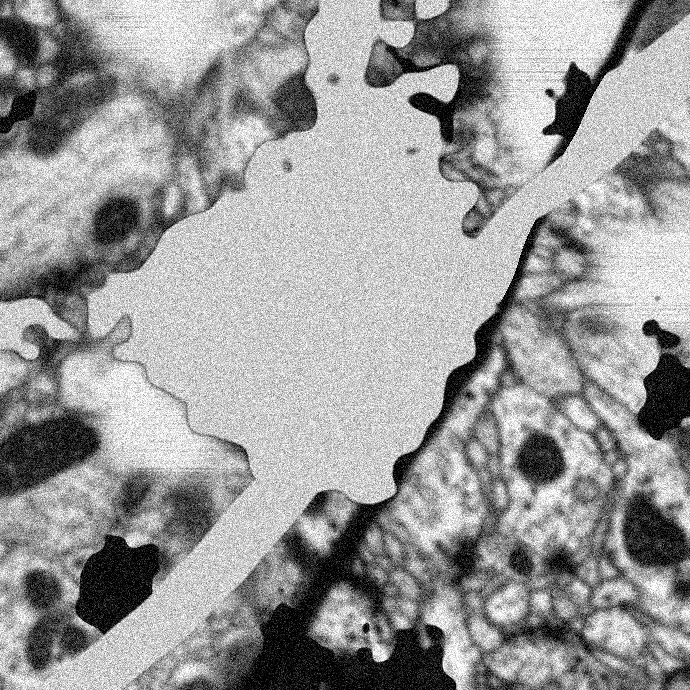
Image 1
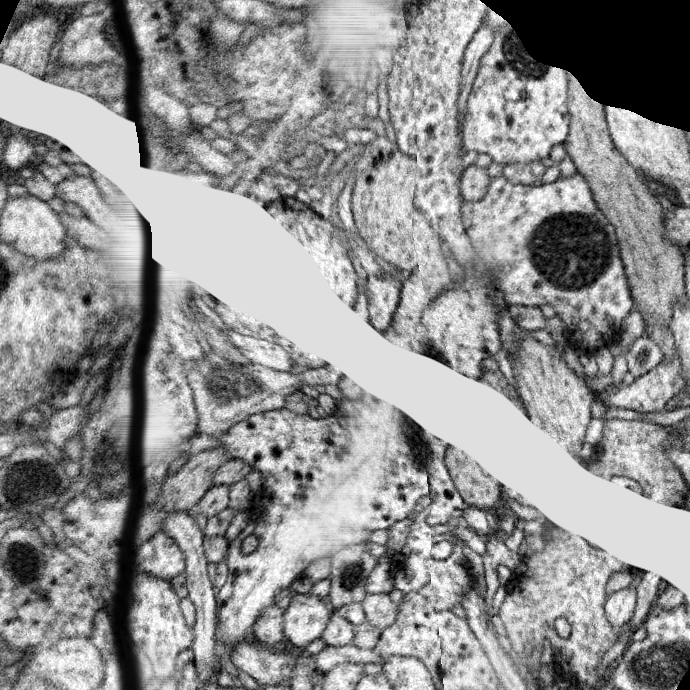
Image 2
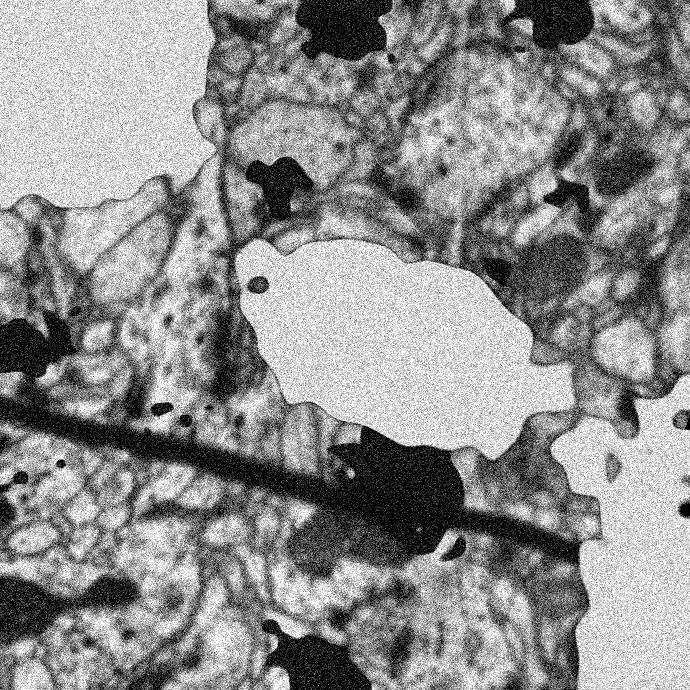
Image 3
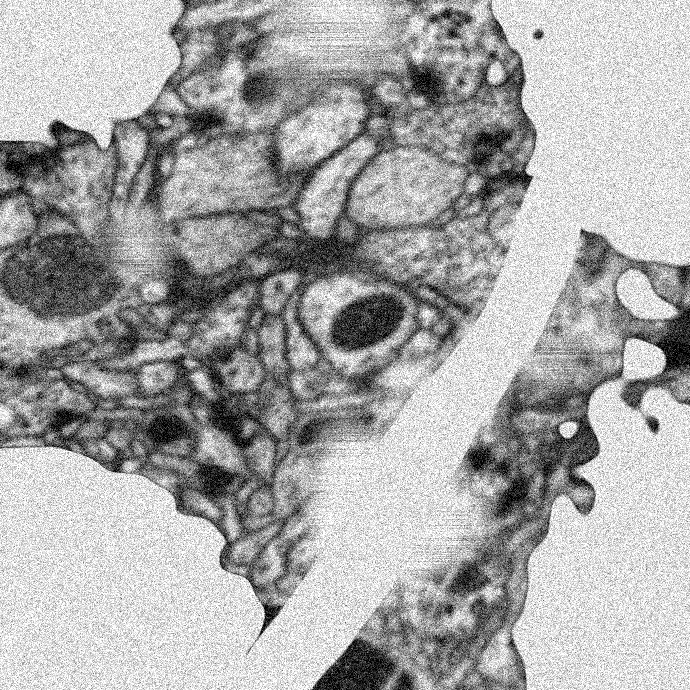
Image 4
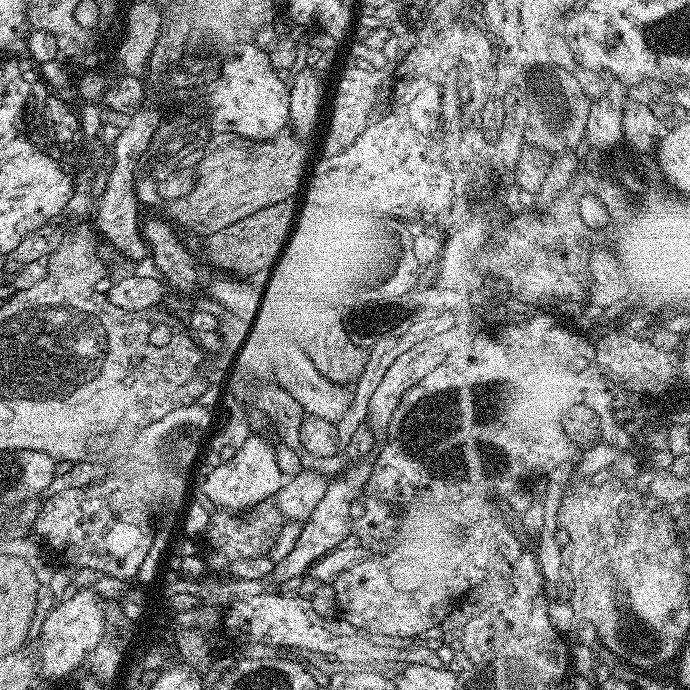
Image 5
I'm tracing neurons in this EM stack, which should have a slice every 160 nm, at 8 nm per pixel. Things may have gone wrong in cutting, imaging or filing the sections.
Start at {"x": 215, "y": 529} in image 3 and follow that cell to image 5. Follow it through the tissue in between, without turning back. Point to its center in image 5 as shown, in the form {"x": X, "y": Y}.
{"x": 344, "y": 560}

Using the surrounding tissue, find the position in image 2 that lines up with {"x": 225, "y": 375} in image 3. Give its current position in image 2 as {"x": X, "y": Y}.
{"x": 339, "y": 425}

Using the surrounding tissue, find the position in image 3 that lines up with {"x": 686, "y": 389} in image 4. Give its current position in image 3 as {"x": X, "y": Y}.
{"x": 593, "y": 175}

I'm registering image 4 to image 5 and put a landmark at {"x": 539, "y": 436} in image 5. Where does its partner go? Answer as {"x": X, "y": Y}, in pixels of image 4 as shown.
{"x": 482, "y": 630}

